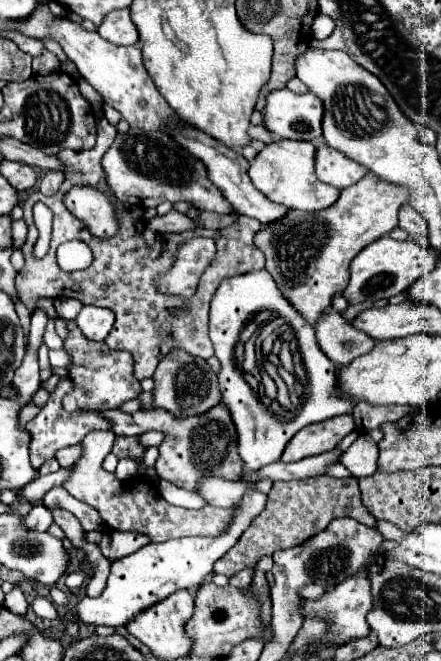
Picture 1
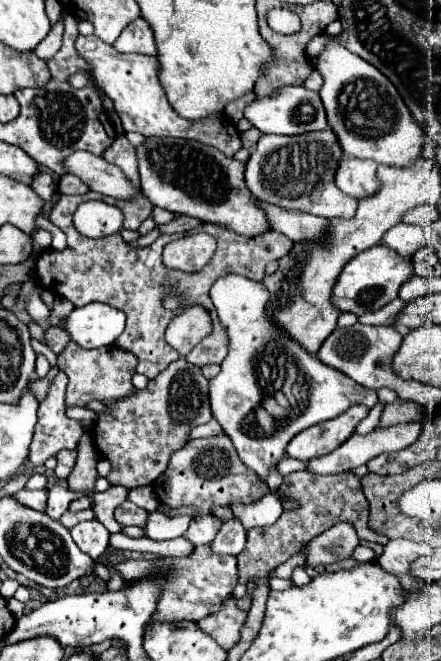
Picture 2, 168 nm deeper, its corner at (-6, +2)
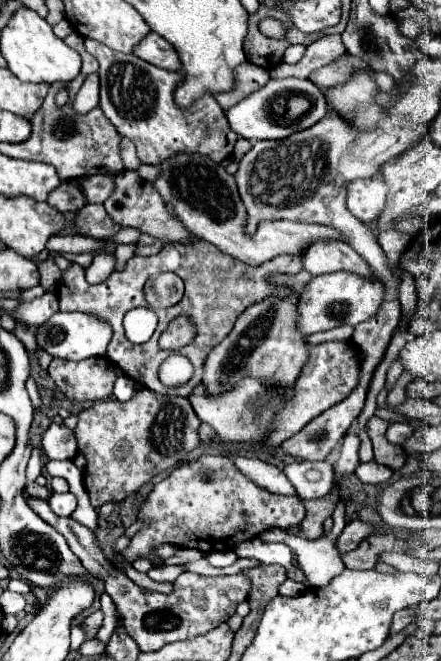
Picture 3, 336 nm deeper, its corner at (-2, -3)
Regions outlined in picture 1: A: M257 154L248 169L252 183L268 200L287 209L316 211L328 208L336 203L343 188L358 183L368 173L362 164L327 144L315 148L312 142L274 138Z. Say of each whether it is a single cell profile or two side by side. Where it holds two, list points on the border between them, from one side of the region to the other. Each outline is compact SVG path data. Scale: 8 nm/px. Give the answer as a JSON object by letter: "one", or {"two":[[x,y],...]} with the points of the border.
{"A":{"two":[[316,148],[312,156],[315,174],[325,183],[329,183],[340,190]]}}

